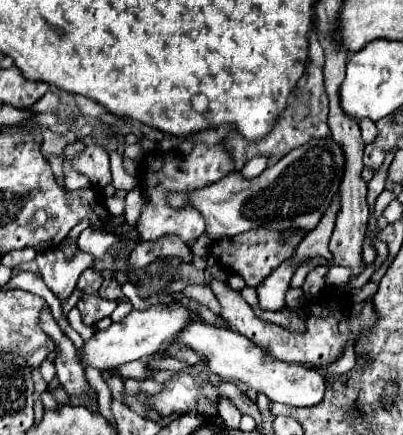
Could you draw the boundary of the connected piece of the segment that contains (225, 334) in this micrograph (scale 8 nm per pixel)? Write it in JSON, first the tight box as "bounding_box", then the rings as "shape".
{"bounding_box":[177,322,327,406],"shape":[[[191,322],[179,336],[177,340],[195,352],[199,352],[203,358],[207,358],[209,368],[213,374],[225,380],[235,380],[245,384],[247,388],[253,388],[257,392],[263,392],[269,400],[289,404],[289,406],[315,406],[323,400],[327,382],[321,370],[309,368],[309,366],[299,366],[299,364],[289,364],[289,362],[279,362],[271,358],[263,348],[255,346],[249,338],[243,338],[243,334],[229,330],[229,328],[219,328],[211,324],[201,324],[201,322]]]}

